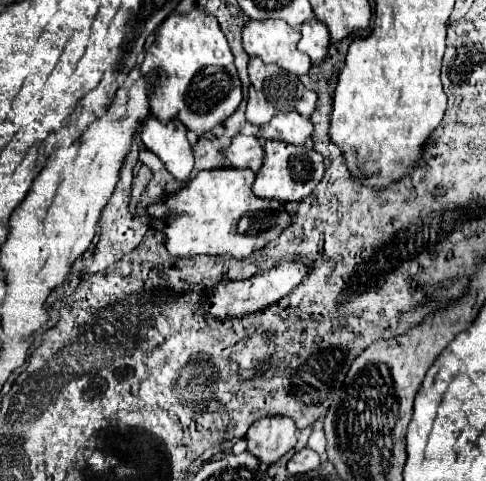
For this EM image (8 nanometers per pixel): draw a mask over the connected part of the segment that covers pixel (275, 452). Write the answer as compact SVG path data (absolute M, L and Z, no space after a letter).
M265 416L247 432L247 448L265 464L277 462L297 444L297 426L289 416Z

